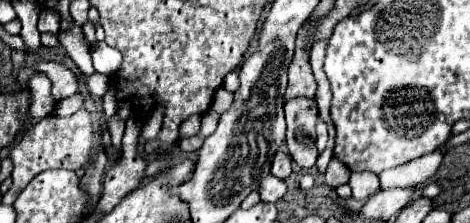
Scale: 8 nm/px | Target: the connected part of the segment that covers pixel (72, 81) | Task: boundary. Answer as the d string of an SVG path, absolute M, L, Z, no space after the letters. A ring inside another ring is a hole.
M44 61L34 65L36 71L42 71L52 81L52 93L56 99L72 97L78 91L78 77L60 61Z

